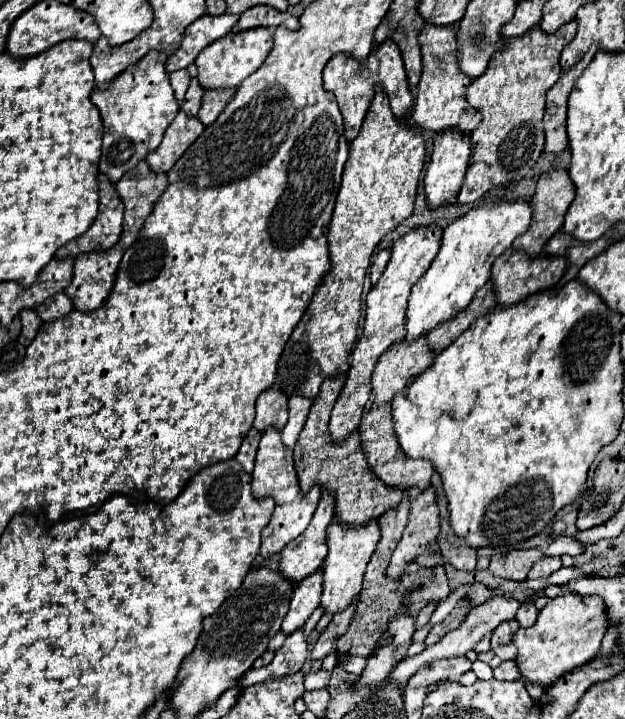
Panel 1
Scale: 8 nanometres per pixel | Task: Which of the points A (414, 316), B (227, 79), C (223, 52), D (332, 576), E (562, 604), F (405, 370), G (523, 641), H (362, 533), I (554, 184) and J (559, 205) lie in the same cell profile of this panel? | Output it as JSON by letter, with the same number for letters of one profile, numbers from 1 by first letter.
{"A":1,"B":2,"C":2,"D":3,"E":4,"F":5,"G":4,"H":3,"I":6,"J":6}

